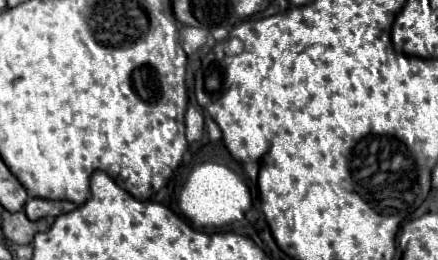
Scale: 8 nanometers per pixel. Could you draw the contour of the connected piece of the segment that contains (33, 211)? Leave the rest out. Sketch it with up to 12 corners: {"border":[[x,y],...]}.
{"border":[[29,199],[25,215],[31,221],[59,217],[61,201]]}

